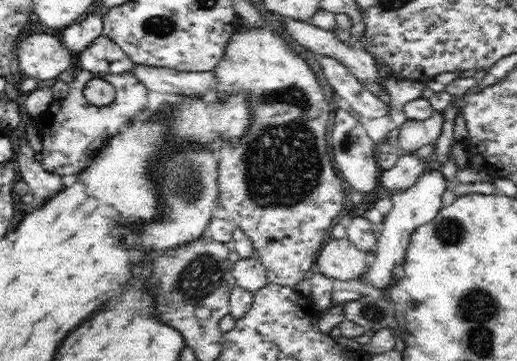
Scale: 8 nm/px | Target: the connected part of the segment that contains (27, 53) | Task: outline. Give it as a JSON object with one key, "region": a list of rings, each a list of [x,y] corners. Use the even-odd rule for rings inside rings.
{"region":[[[37,29],[20,41],[16,58],[21,72],[38,80],[57,78],[72,64],[72,52],[56,36]]]}

